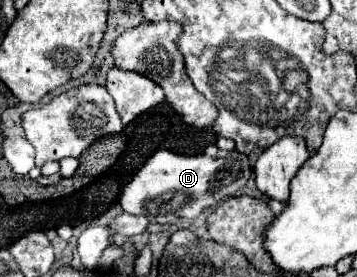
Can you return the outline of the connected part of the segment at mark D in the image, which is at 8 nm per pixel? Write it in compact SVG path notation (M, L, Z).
M156 151L130 179L130 183L124 187L122 197L120 197L120 205L126 213L132 215L146 215L150 219L150 223L176 223L176 217L186 217L186 219L196 219L202 211L218 207L224 199L236 195L246 181L250 179L252 167L248 161L248 155L240 153L240 151L230 151L226 157L208 157L208 155L196 155L196 157L188 157L188 155L176 155L172 151Z

